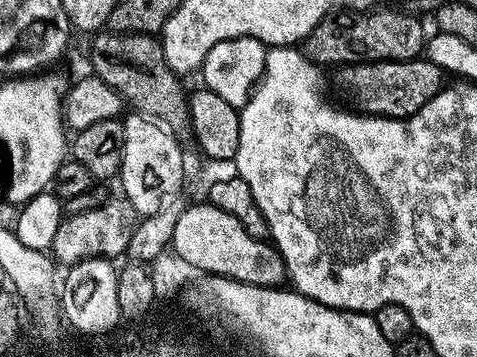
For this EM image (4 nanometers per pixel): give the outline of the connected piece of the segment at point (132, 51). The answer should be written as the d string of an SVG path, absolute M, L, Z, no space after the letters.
M102 29L93 36L90 43L90 63L94 66L93 74L104 81L127 104L130 103L135 112L145 115L148 119L156 119L163 127L169 127L175 135L186 137L190 135L190 101L187 88L182 88L183 80L175 75L164 57L161 42L152 35L124 35L120 31Z

